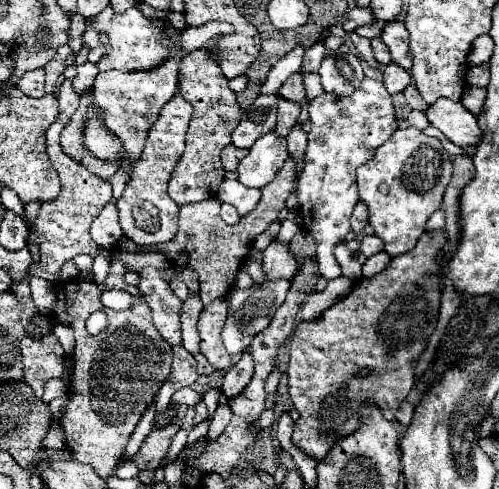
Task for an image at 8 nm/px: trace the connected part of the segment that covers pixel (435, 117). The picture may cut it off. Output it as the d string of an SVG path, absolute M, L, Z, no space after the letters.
M438 98L428 110L426 116L434 128L438 128L450 142L458 146L478 144L480 128L476 116L462 106L462 102L454 102L448 98Z

